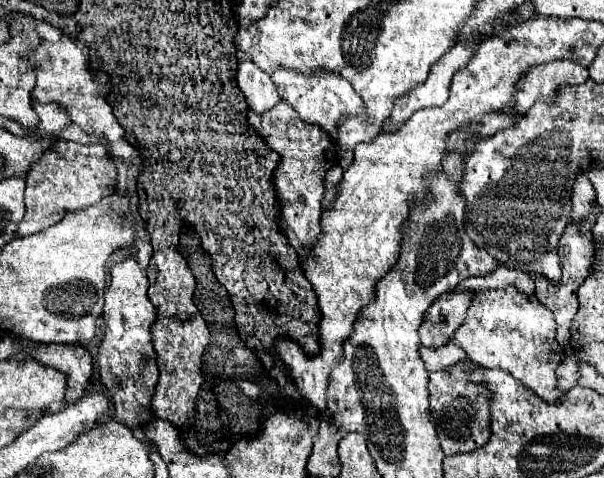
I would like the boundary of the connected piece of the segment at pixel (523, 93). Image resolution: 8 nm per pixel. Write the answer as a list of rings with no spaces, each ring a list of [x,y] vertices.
[[[554,60],[554,62],[546,62],[542,66],[532,66],[518,82],[516,86],[516,94],[514,94],[514,106],[510,108],[510,112],[516,116],[522,116],[538,98],[552,98],[556,88],[560,84],[582,84],[588,80],[588,70],[586,66],[578,66],[578,62],[566,62],[566,60]]]

